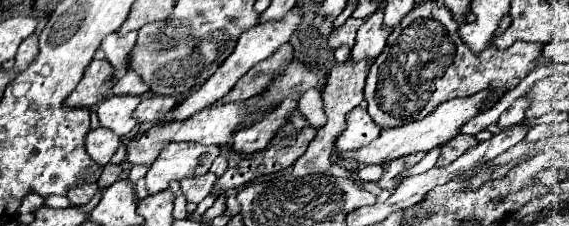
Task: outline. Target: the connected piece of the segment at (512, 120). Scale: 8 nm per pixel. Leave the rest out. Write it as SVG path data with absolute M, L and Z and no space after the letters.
M520 97L520 99L516 99L502 115L500 115L500 119L496 121L496 125L498 127L510 127L510 125L516 125L516 123L520 123L522 119L524 119L524 111L528 109L528 99L526 97Z

